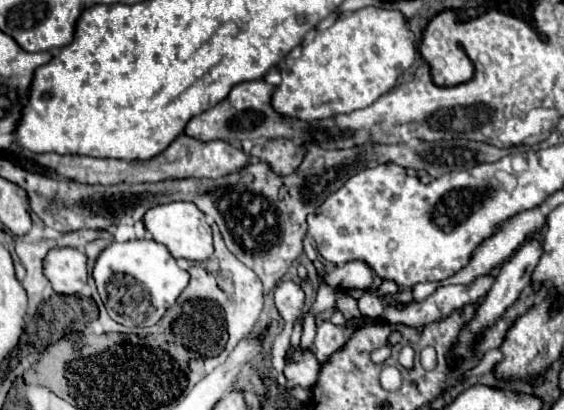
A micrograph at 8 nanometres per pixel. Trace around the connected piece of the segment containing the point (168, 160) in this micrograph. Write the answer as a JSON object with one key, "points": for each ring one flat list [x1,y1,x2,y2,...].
{"points":[[179,135,163,153,155,155,147,161,121,161,121,159,97,159,97,157,81,157,81,155,59,155,59,153,41,153,35,161,43,167,53,169,55,173,69,177,79,183,151,183,165,179,183,179,183,177,209,177,217,179,229,173,241,171,249,163,249,155,243,149,233,147,227,141,199,141,189,135]]}

